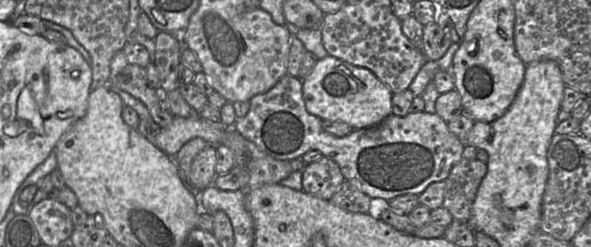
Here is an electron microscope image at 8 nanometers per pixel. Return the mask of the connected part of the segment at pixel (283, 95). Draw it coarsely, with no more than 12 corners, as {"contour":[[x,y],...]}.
{"contour":[[303,80],[254,96],[234,128],[278,160],[319,151],[371,199],[446,181],[465,146],[437,114],[338,138]]}

